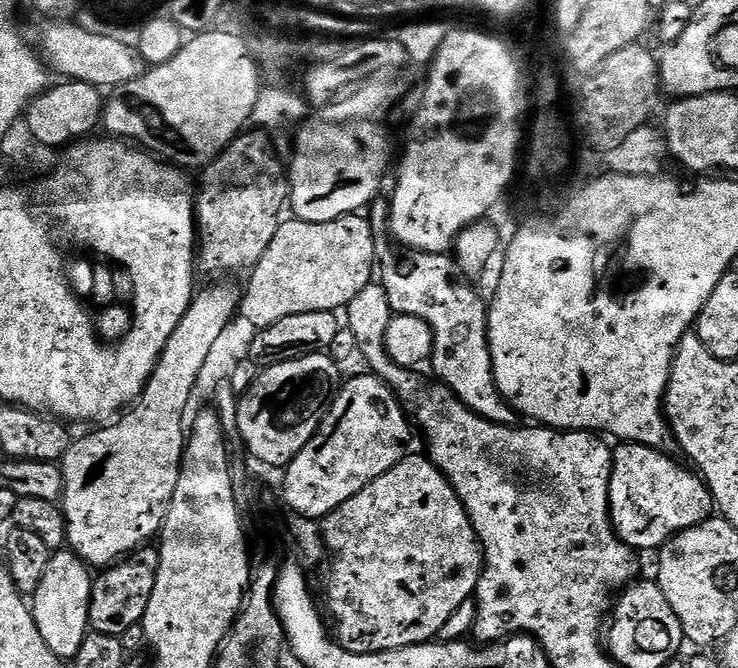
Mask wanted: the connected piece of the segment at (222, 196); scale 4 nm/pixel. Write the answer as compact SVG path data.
M252 128L236 136L224 148L223 154L203 169L204 180L196 192L197 267L201 273L248 272L256 267L282 222L279 214L283 206L285 209L290 194L286 168L285 165L283 168L282 162L272 136L262 129Z

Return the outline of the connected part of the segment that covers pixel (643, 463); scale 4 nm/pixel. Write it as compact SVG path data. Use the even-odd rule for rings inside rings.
M624 442L619 447L612 454L608 508L612 511L612 527L623 544L633 550L648 548L652 540L663 542L713 515L712 494L695 471L687 472L683 463L656 453L645 444Z

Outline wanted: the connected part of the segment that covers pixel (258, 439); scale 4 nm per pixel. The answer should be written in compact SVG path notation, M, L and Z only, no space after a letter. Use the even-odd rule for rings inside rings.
M303 356L265 368L248 392L239 397L238 428L245 439L247 455L253 461L261 460L272 468L283 469L320 429L320 421L341 383L340 372L330 357Z

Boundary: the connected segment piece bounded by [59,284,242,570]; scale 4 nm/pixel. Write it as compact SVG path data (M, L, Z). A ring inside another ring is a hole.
M216 284L205 292L197 291L186 314L182 314L182 322L174 334L170 334L170 342L166 342L139 400L119 417L117 424L100 428L81 440L80 437L73 439L63 460L59 461L64 479L62 507L68 527L67 547L93 569L103 570L129 552L145 547L151 541L148 539L151 536L153 539L164 527L164 515L174 498L174 486L178 486L180 464L184 460L187 403L202 366L213 359L216 343L223 338L232 319L237 319L241 295L241 285L236 284Z

